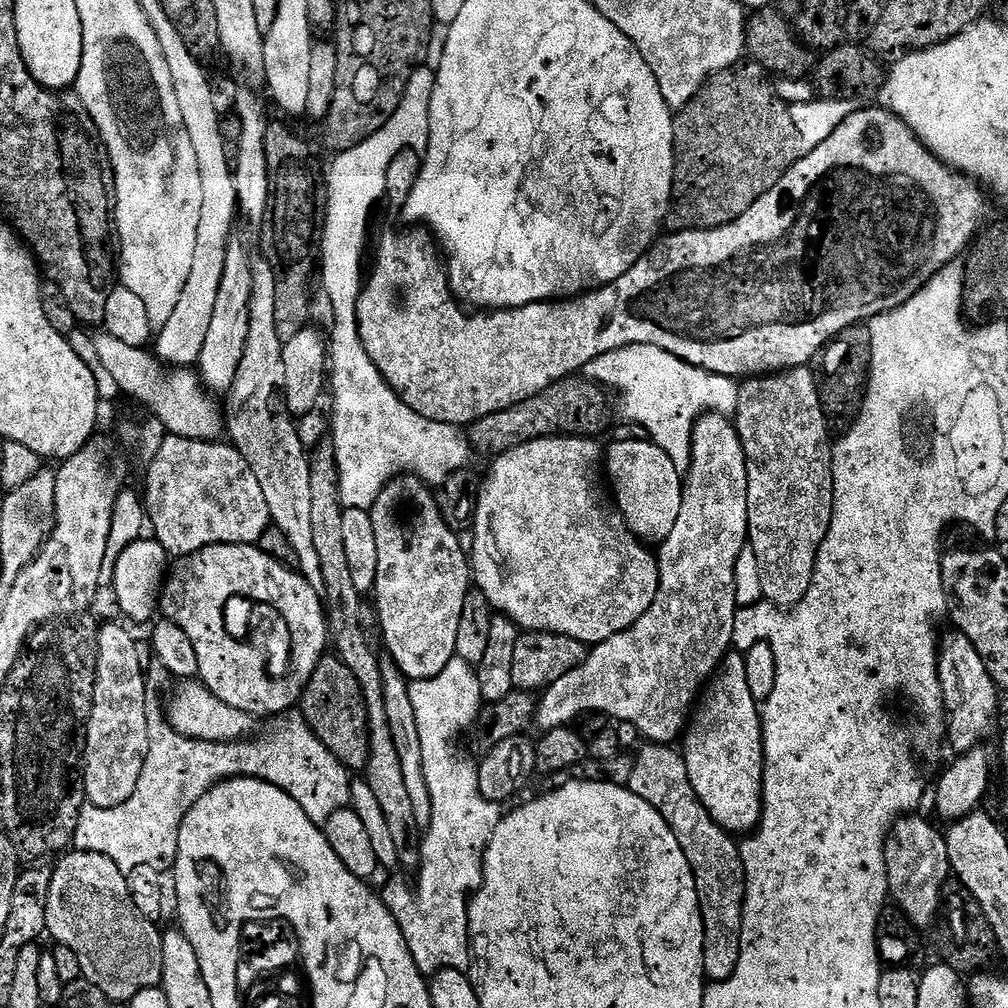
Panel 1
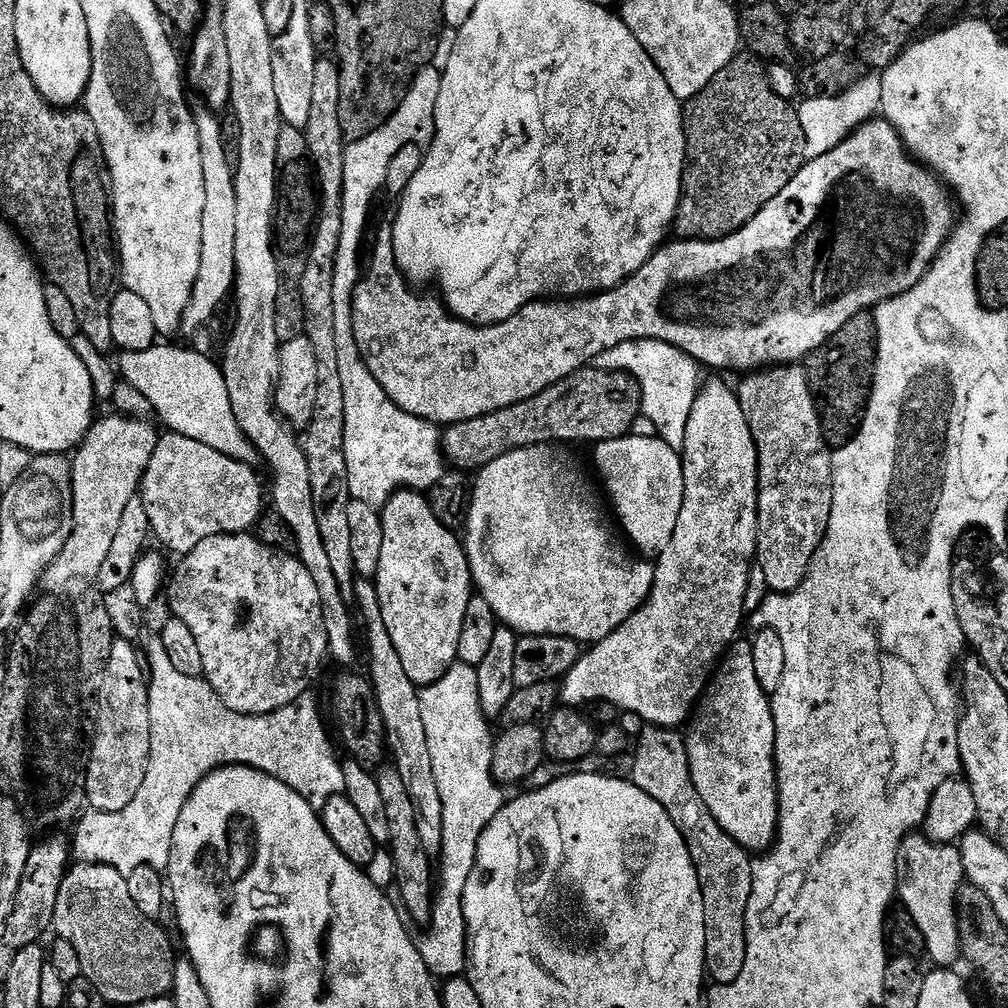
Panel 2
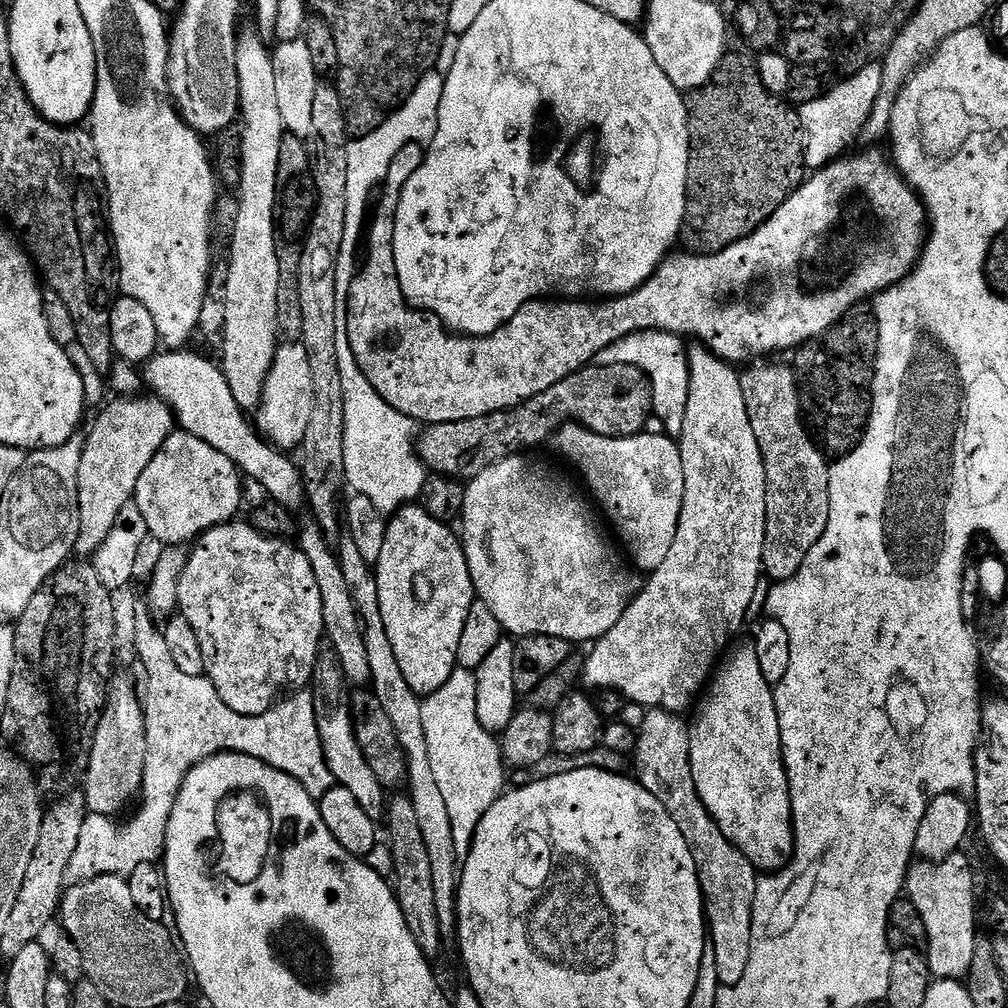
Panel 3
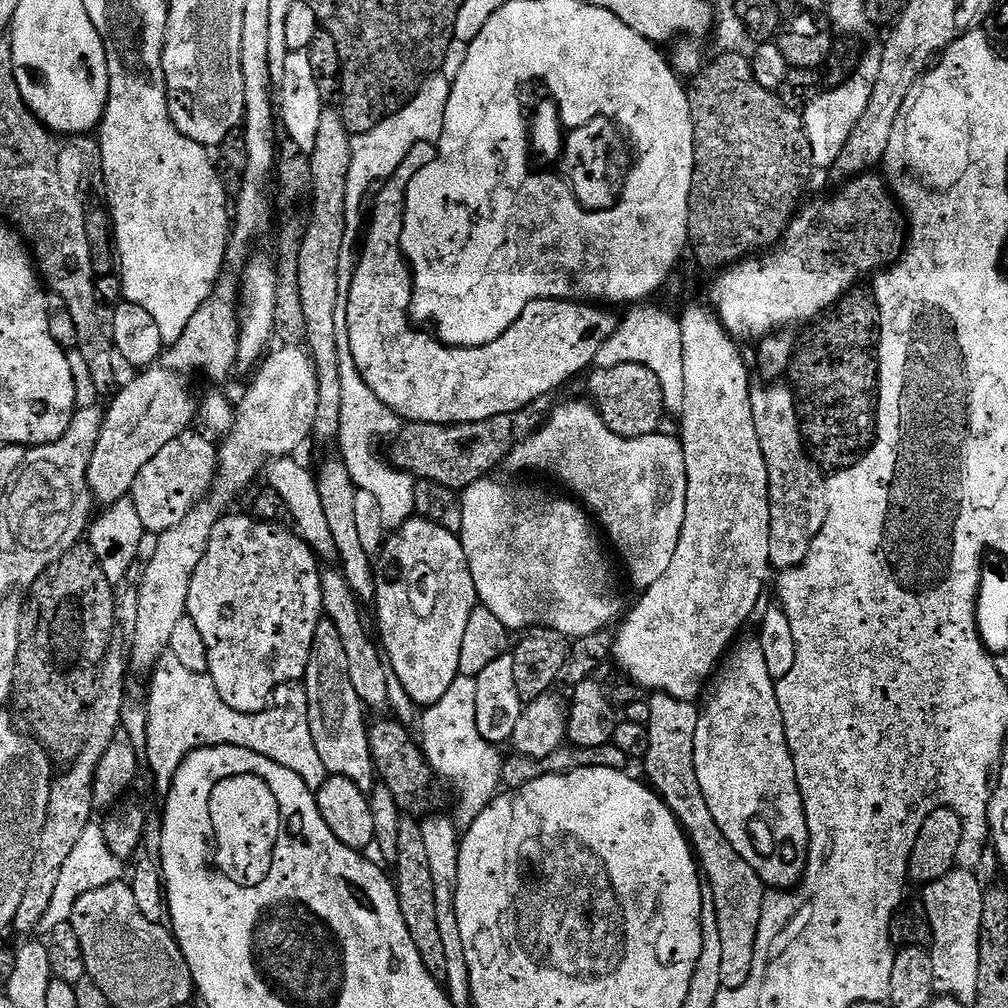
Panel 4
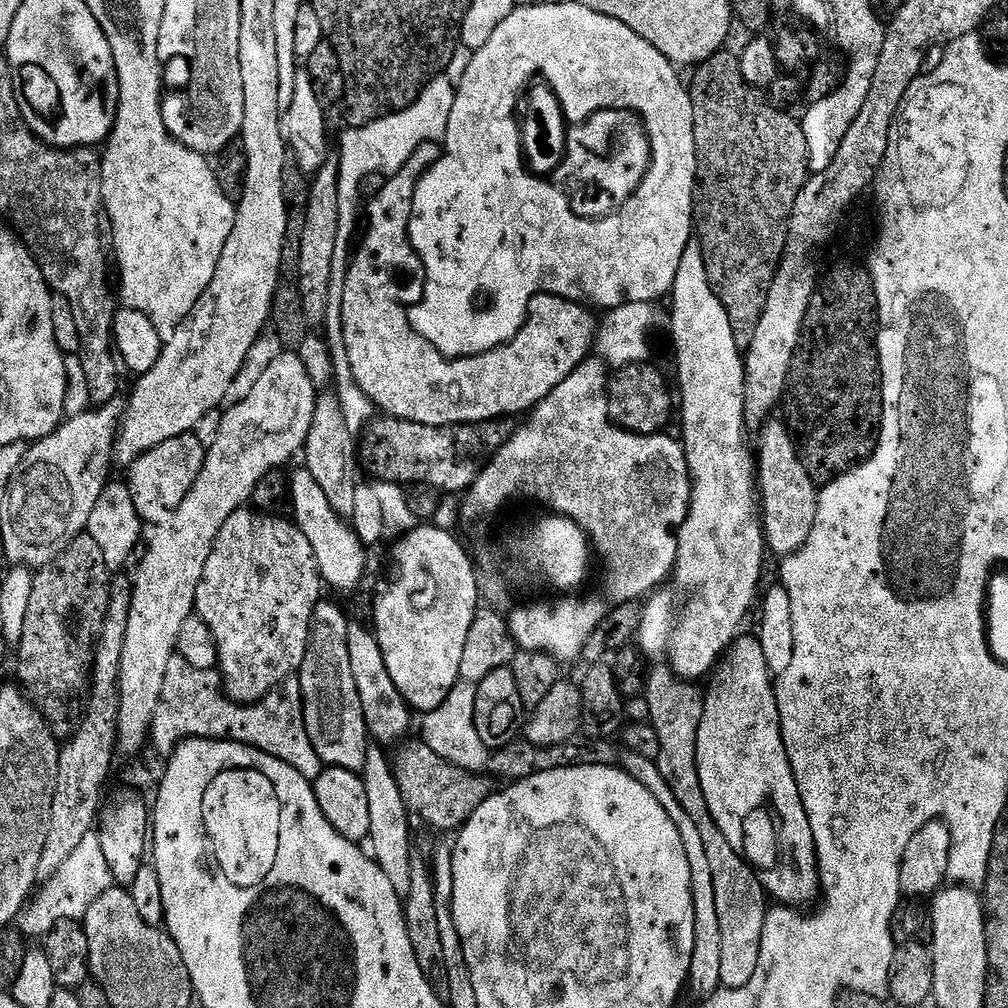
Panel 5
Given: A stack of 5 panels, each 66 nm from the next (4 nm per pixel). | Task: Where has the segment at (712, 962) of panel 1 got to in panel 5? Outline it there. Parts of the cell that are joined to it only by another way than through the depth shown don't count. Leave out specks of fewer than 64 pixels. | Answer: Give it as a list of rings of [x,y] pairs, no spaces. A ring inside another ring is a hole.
[[[663,666],[651,673],[646,689],[646,701],[648,700],[648,712],[650,723],[658,734],[660,753],[655,760],[662,778],[666,778],[666,786],[674,790],[674,798],[690,818],[694,818],[694,824],[698,826],[698,832],[702,834],[702,842],[706,842],[706,854],[710,854],[710,872],[714,874],[714,902],[718,902],[718,926],[722,926],[722,974],[720,983],[726,988],[741,988],[754,978],[758,970],[758,958],[762,946],[762,930],[766,918],[770,915],[769,897],[764,890],[764,883],[756,874],[756,869],[744,859],[740,853],[733,850],[730,842],[726,842],[726,834],[718,830],[714,818],[710,814],[710,806],[706,806],[706,794],[702,794],[702,782],[698,778],[698,726],[702,722],[702,710],[704,698],[701,689],[696,689],[695,683],[680,679],[671,667]]]

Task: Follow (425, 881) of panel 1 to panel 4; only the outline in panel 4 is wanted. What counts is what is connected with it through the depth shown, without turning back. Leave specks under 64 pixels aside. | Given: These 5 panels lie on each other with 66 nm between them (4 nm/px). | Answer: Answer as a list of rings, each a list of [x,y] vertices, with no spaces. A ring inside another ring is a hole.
[[[459,675],[454,686],[450,686],[450,690],[446,690],[446,694],[438,698],[438,702],[423,709],[422,719],[419,721],[421,724],[418,740],[433,773],[439,779],[441,776],[442,779],[456,784],[456,796],[460,799],[460,805],[454,811],[454,819],[464,830],[496,799],[502,788],[502,756],[496,753],[499,752],[497,745],[486,742],[486,738],[478,734],[477,695],[475,676]]]

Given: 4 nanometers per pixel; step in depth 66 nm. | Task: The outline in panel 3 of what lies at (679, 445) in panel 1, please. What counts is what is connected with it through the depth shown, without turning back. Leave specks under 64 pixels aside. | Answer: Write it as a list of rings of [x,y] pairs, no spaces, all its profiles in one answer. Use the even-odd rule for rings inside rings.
[[[635,332],[618,342],[614,342],[602,354],[598,354],[595,359],[596,364],[636,364],[648,375],[648,381],[652,383],[652,411],[655,419],[664,423],[663,431],[667,435],[679,437],[682,430],[682,422],[686,418],[686,402],[688,401],[688,391],[690,390],[690,374],[688,373],[688,353],[689,349],[684,348],[685,341],[673,332]]]

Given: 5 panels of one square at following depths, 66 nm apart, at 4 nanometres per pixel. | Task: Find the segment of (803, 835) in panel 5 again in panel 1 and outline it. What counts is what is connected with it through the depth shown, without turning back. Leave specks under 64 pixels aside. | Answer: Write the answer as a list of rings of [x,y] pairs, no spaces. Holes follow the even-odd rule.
[[[729,651],[728,655],[720,662],[711,680],[708,681],[691,717],[690,723],[682,736],[682,755],[686,762],[686,770],[690,774],[690,782],[698,794],[698,798],[706,806],[706,810],[729,833],[748,834],[760,823],[760,813],[764,810],[764,721],[762,719],[761,705],[750,692],[750,682],[746,680],[746,662],[739,651]]]

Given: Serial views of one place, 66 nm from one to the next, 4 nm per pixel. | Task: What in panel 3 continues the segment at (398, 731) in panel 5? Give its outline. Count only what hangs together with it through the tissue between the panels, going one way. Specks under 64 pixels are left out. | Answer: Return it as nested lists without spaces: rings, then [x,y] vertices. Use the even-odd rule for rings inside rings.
[[[309,522],[298,532],[298,547],[306,554],[310,562],[310,570],[314,570],[314,582],[318,582],[318,594],[322,594],[322,618],[327,643],[332,643],[331,651],[338,658],[344,676],[349,685],[368,686],[372,683],[370,657],[366,654],[366,638],[360,615],[354,606],[354,598],[350,598],[350,590],[346,586],[346,577],[342,575],[340,557],[335,551],[328,549],[329,537],[320,531],[320,525]]]

